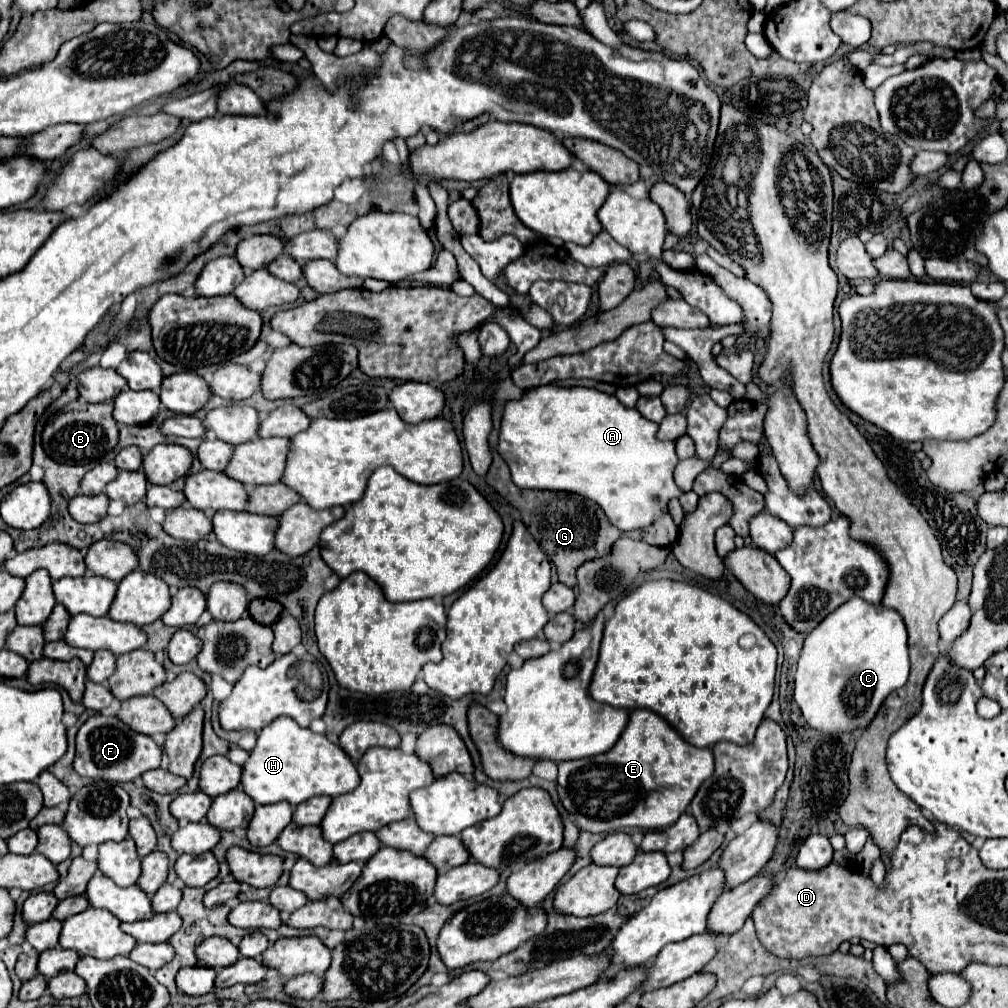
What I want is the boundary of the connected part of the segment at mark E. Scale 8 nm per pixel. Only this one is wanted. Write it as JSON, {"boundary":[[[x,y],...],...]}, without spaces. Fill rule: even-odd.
{"boundary":[[[633,710],[629,714],[629,724],[623,730],[617,744],[595,758],[581,758],[559,762],[559,796],[573,818],[573,822],[587,832],[605,834],[621,828],[649,828],[663,830],[677,822],[693,800],[697,788],[713,774],[713,752],[709,748],[697,748],[683,742],[683,738],[651,710]]]}

